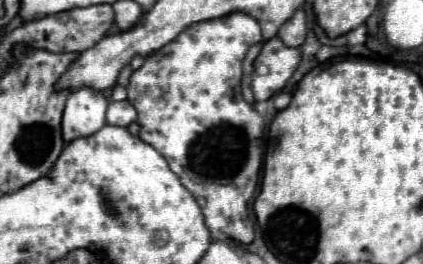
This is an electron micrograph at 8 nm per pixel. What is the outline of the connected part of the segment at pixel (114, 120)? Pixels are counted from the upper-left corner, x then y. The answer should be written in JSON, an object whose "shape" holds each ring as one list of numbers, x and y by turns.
{"shape":[[123,100,123,102,109,102,107,106,107,124,113,124,113,126,129,126,131,122,137,120,137,112,135,108]]}

